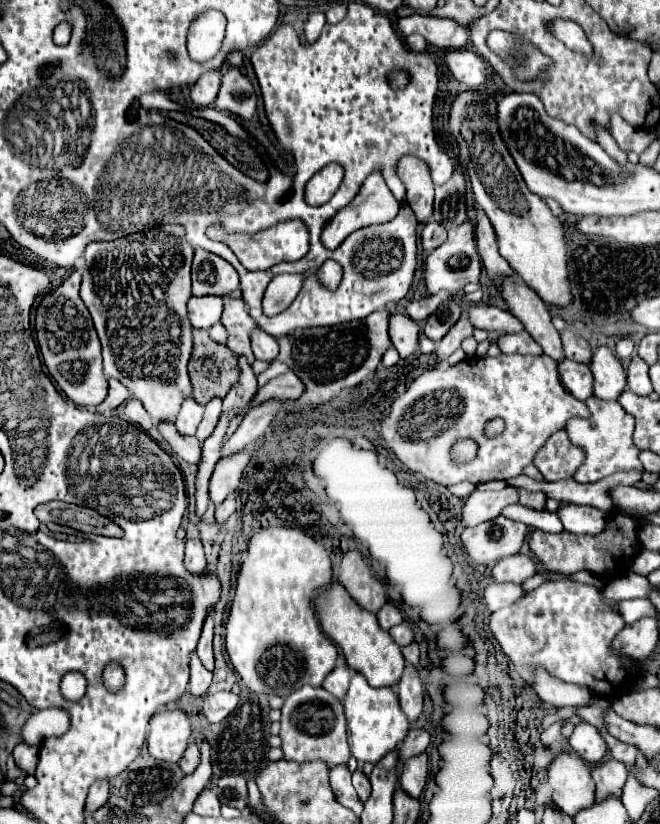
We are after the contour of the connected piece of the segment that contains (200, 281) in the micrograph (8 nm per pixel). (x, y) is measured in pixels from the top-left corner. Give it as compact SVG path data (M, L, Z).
M201 248L195 250L191 278L195 296L205 296L205 294L227 296L229 292L239 288L239 276L235 268L227 260L211 252L205 252Z

